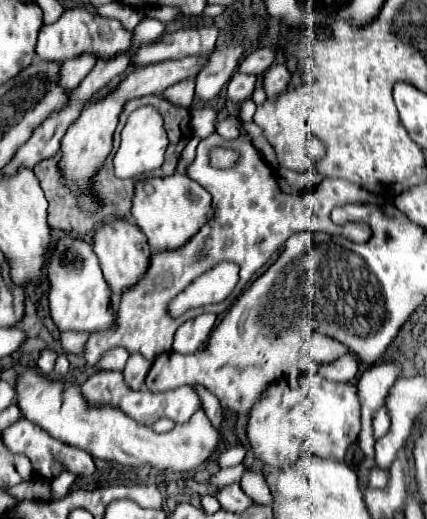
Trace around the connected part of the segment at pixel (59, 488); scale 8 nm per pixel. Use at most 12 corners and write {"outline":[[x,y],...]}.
{"outline":[[75,474],[51,480],[51,500],[61,500],[69,492]]}

